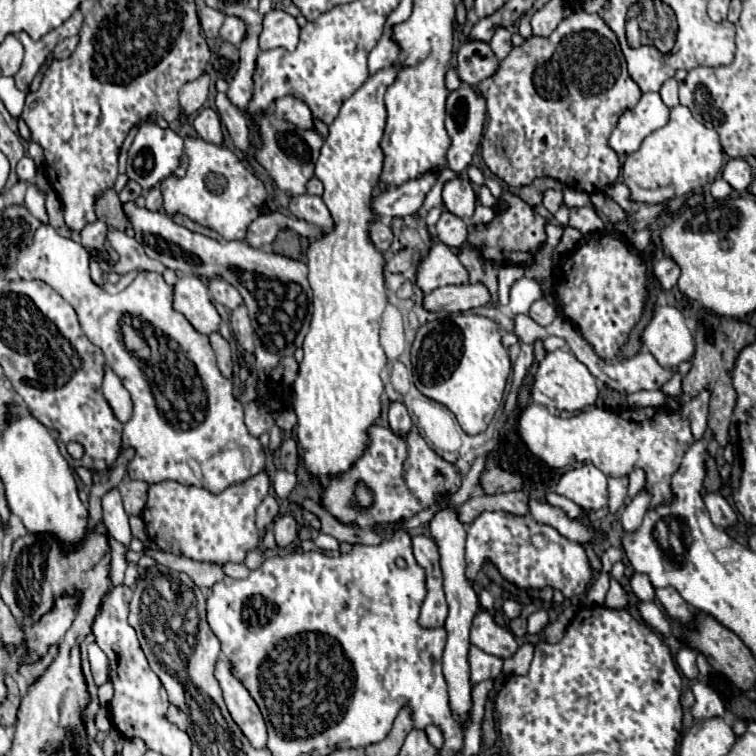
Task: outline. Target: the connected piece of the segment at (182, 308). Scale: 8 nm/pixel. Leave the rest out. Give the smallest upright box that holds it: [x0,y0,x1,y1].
[173,275,221,335]

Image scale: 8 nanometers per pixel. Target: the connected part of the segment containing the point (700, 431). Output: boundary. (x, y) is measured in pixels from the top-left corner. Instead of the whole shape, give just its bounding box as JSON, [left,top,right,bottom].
[681,391,709,441]

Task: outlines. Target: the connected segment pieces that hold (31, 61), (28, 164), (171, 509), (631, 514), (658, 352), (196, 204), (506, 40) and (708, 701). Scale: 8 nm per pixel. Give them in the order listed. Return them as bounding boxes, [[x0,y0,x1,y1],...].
[[15,33,47,91],[17,157,35,181],[141,473,267,565],[621,489,651,531],[641,305,695,367],[161,137,267,239],[489,29,513,59],[691,683,725,719]]

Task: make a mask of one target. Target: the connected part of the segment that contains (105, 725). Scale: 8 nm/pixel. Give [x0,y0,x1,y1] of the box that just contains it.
[95,705,111,733]

